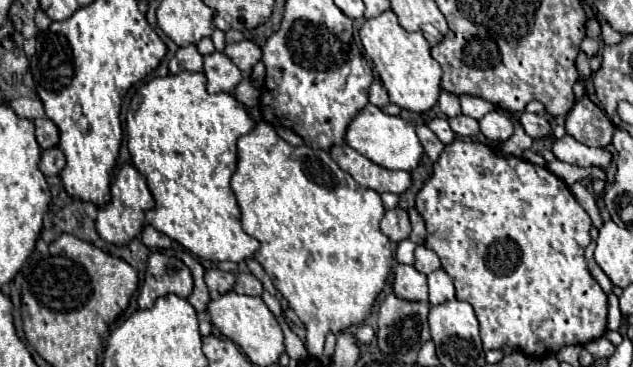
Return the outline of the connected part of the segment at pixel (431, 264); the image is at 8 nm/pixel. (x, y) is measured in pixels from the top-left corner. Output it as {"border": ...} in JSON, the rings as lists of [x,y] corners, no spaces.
{"border":[[[417,246],[415,248],[415,264],[413,266],[421,274],[431,274],[433,270],[441,268],[441,262],[439,262],[437,254],[433,254],[431,250],[427,250],[425,246]]]}

